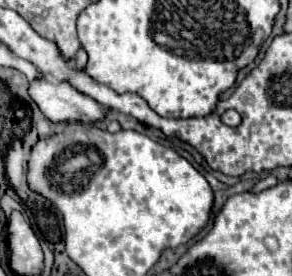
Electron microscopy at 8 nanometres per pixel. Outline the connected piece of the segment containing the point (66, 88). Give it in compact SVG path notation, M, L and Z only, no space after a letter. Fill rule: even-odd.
M43 78L31 82L29 94L51 122L97 124L107 120L107 110L91 96L77 92L71 84Z

